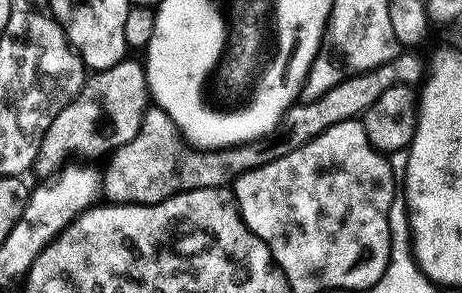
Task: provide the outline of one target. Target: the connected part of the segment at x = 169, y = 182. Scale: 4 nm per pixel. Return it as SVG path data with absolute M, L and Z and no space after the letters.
M401 52L379 68L346 76L319 100L298 101L294 104L270 137L256 138L222 150L198 150L197 147L189 145L179 132L175 120L171 120L167 112L150 105L143 116L143 124L139 124L139 132L135 132L135 140L123 144L108 155L106 162L109 163L103 166L101 175L101 193L113 204L130 202L142 206L162 202L176 194L191 192L195 188L228 187L234 178L243 176L243 172L251 172L251 168L271 164L271 160L279 160L279 156L287 156L287 152L303 148L307 140L315 140L315 136L331 128L331 124L339 124L352 118L360 119L365 110L371 108L371 104L375 104L375 100L379 100L383 92L387 92L387 88L420 83L423 70L417 67L417 58L413 54L416 53Z

